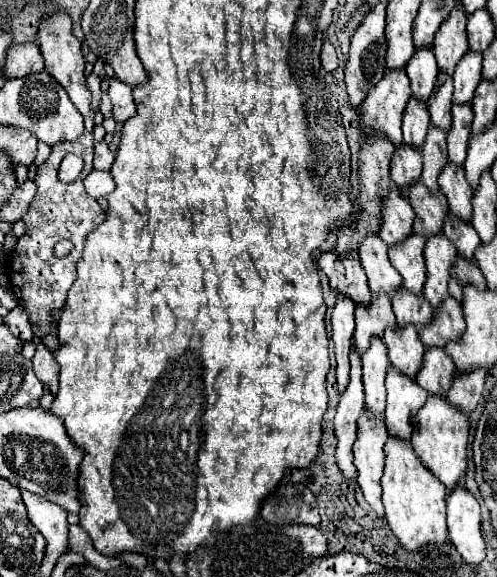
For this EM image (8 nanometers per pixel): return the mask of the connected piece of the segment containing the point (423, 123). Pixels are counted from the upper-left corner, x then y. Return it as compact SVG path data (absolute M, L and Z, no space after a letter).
M411 97L403 115L403 143L421 151L427 137L427 129L429 129L427 107L419 105L419 101Z

